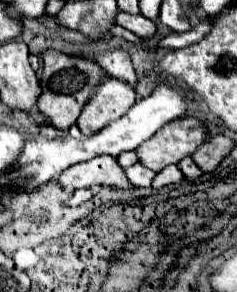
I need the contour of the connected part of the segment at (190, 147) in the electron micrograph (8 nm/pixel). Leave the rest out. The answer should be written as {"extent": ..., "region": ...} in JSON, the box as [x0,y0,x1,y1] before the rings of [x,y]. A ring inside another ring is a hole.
{"extent":[136,117,208,173],"region":[[[182,117],[166,123],[146,143],[136,147],[136,155],[144,167],[158,173],[166,165],[178,163],[184,155],[192,155],[204,139],[208,139],[204,123],[196,117]]]}

